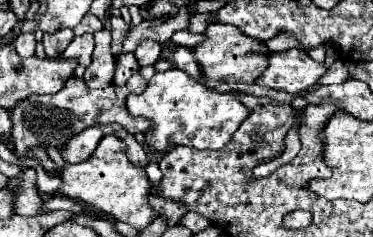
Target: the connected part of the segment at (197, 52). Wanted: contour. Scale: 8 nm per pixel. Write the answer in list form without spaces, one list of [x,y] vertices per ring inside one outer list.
[[[220,22],[208,24],[208,28],[204,30],[204,42],[196,44],[192,52],[198,66],[202,68],[200,82],[208,90],[214,90],[218,84],[252,84],[264,72],[268,56],[268,50],[262,42],[258,42],[256,38],[248,38],[246,34],[240,34],[240,30],[236,30],[234,26]]]

